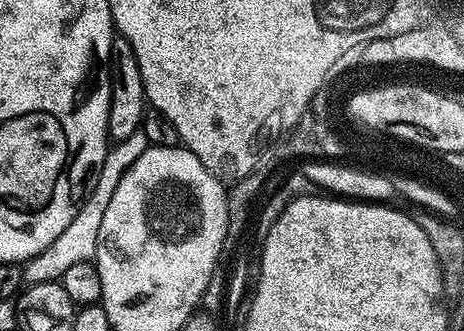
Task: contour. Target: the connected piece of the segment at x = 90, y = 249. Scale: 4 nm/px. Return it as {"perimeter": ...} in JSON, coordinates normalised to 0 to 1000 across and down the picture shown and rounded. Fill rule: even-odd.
{"perimeter":[[[308,393],[282,402],[282,414],[246,429],[237,441],[233,468],[224,477],[222,508],[213,517],[213,535],[194,562],[192,586],[168,625],[159,665],[144,680],[142,692],[136,692],[136,704],[101,752],[52,798],[50,837],[60,858],[121,852],[164,792],[196,789],[207,773],[213,689],[222,674],[224,640],[239,613],[241,586],[263,544],[265,523],[308,468],[321,441],[325,435]]]}

